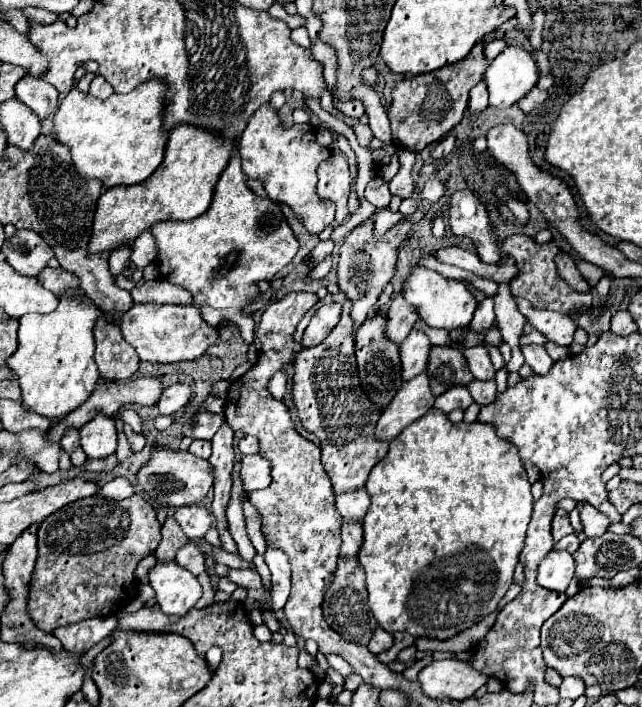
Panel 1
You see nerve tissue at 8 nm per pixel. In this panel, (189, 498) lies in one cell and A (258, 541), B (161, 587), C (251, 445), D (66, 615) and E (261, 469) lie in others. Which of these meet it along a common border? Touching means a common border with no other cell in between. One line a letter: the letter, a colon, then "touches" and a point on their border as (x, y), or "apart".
A: apart
B: apart
C: apart
D: touches (145, 498)
E: apart

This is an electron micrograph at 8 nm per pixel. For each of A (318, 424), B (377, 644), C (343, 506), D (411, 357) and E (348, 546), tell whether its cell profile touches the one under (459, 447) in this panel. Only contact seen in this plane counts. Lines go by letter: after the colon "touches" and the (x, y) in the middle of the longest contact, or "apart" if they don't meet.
A: touches (377, 463)
B: touches (384, 629)
C: touches (369, 499)
D: apart
E: touches (362, 539)

